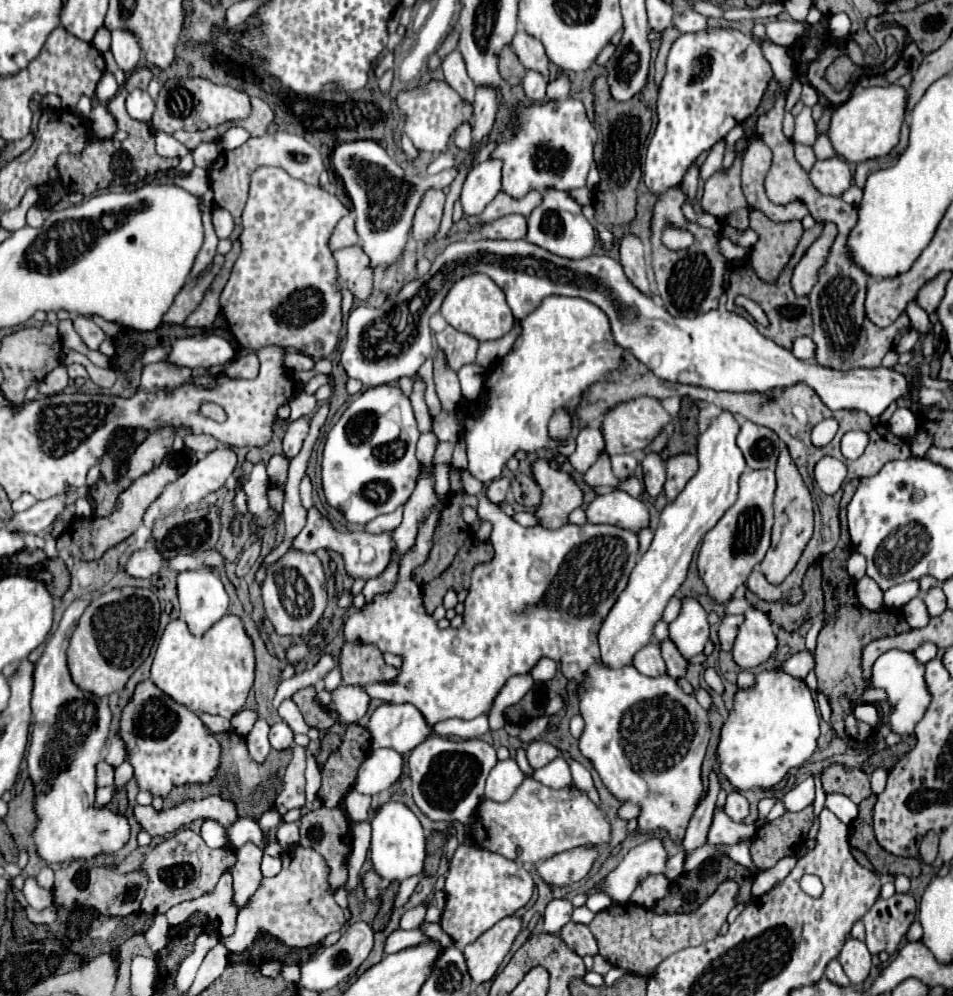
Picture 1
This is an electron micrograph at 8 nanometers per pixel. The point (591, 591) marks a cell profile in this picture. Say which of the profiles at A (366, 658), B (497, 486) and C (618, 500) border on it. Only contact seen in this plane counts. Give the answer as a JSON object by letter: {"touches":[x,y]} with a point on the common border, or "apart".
{"A":{"touches":[366,643]},"B":{"touches":[490,498]},"C":{"touches":[613,525]}}

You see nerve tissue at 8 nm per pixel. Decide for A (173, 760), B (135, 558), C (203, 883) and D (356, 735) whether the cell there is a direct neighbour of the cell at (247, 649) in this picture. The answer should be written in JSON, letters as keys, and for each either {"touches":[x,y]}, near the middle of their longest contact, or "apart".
{"A":{"touches":[172,697]},"B":"apart","C":"apart","D":"apart"}

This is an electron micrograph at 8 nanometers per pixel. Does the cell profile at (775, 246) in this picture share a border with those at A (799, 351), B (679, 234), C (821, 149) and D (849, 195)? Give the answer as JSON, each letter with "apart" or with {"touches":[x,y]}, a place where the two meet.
{"A":"apart","B":"apart","C":"apart","D":"apart"}

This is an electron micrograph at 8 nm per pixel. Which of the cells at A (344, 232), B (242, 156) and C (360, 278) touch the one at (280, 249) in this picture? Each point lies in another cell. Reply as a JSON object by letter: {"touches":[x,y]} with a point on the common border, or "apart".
{"A":{"touches":[334,230]},"B":{"touches":[279,168]},"C":{"touches":[337,269]}}

